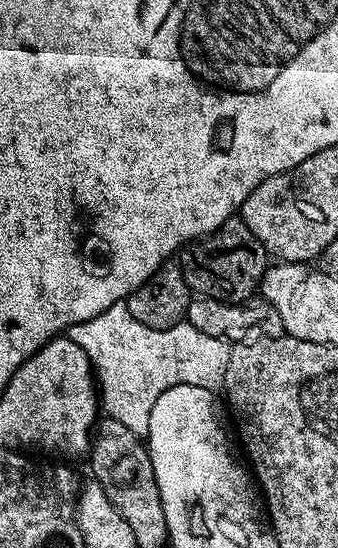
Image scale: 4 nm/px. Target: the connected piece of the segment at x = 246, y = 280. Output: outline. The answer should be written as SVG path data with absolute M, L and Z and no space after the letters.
M237 215L222 223L214 233L190 241L180 250L179 260L183 275L194 294L219 299L229 305L250 300L258 292L267 268L263 243L251 235L251 227L247 227L247 223Z

